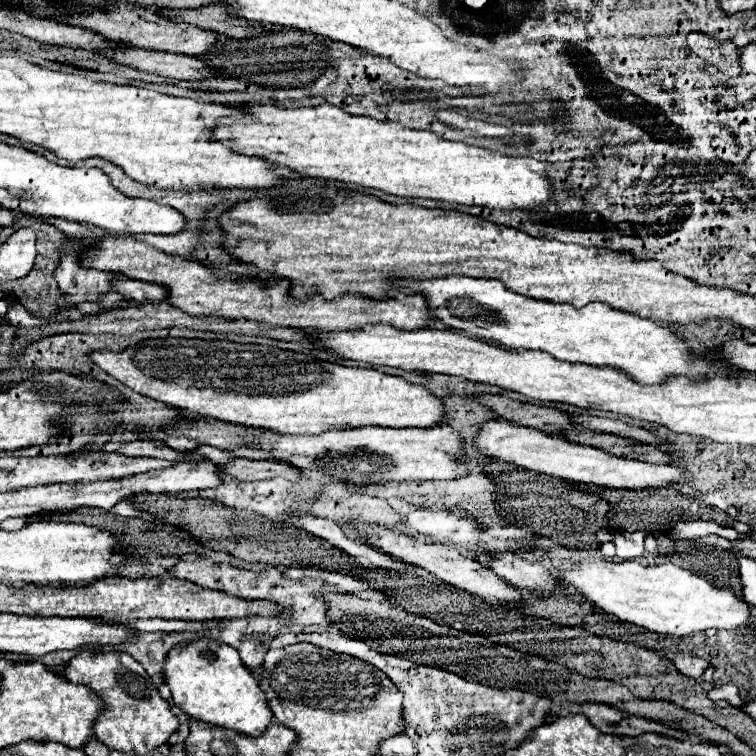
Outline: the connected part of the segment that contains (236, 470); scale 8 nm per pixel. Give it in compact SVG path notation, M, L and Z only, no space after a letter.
M235 458L229 460L227 464L219 466L223 474L233 476L237 480L247 480L247 482L255 482L255 480L265 480L265 478L287 478L287 480L299 480L299 470L295 470L293 466L285 464L285 462L275 462L275 460L247 460L247 458Z

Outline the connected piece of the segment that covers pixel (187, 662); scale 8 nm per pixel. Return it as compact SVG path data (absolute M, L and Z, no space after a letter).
M197 638L177 644L165 658L163 676L165 684L171 688L173 702L189 718L231 728L247 736L259 736L273 722L273 712L257 680L243 666L237 650L219 640Z

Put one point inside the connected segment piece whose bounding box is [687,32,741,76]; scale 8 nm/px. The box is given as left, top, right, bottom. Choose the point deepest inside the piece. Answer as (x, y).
(723, 55)

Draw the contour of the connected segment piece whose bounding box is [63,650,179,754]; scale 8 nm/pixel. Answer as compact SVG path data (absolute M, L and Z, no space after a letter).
M83 650L67 662L63 674L69 682L91 688L103 700L103 710L95 720L95 736L111 750L149 754L157 746L165 744L169 736L179 728L177 716L159 696L145 668L125 652Z

